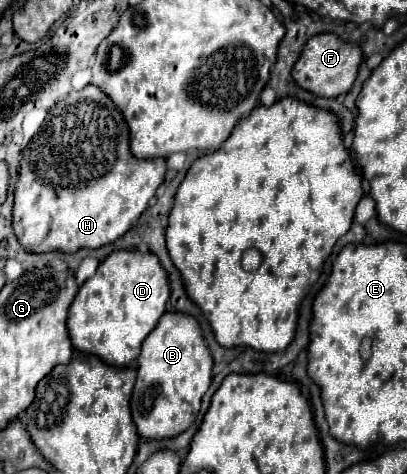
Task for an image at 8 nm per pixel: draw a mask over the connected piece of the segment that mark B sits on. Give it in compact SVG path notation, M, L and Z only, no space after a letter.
M165 313L159 319L159 325L149 333L149 337L143 341L141 355L137 359L139 363L139 381L135 383L133 397L131 397L131 415L137 425L137 431L141 437L147 439L167 439L183 433L195 419L201 407L201 397L207 393L213 377L213 359L205 345L203 331L199 323L187 315L187 313Z

